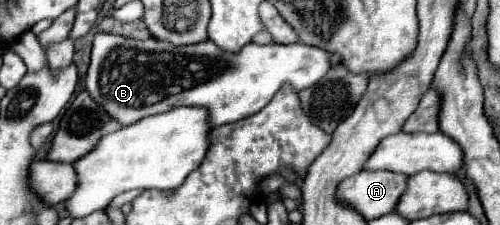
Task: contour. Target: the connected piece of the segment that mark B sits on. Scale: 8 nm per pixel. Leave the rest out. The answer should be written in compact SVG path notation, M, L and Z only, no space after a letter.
M102 31L94 35L90 59L86 89L122 125L132 125L142 117L182 105L206 107L214 127L234 123L264 109L282 85L290 85L300 93L316 85L330 69L330 53L304 43L248 43L240 53L228 53L214 41L176 47L168 41L154 41L154 37L140 41Z

